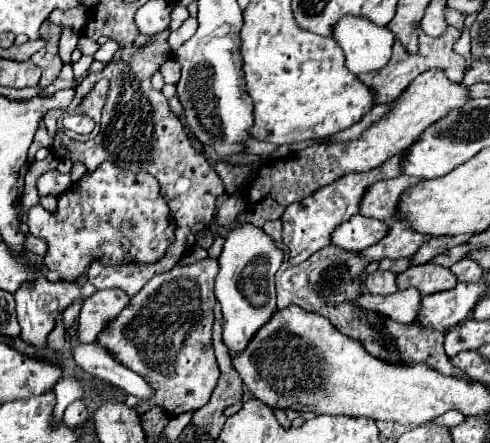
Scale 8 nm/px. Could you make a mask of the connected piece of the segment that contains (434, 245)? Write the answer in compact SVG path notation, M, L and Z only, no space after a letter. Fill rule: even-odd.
M454 235L454 237L434 237L434 239L428 239L418 251L416 255L412 255L410 259L410 265L424 265L424 263L430 263L436 255L456 247L456 245L462 245L466 243L466 239L470 239L470 235Z

